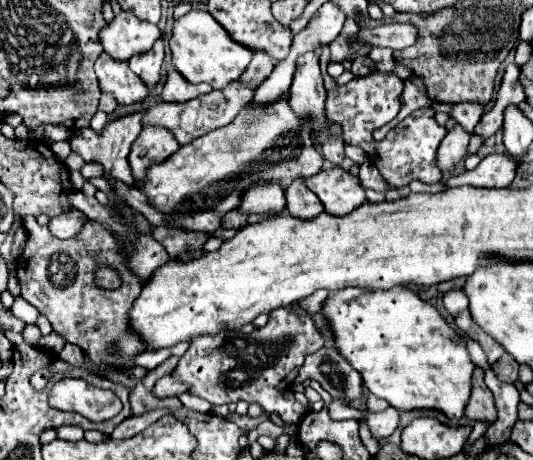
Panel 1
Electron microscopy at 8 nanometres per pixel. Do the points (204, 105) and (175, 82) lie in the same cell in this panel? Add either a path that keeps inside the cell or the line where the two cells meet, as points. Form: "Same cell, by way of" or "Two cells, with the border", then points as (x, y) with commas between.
Two cells, with the border (162, 101), (168, 103), (188, 102), (194, 100), (195, 98), (199, 98), (199, 96), (210, 94), (213, 90)

